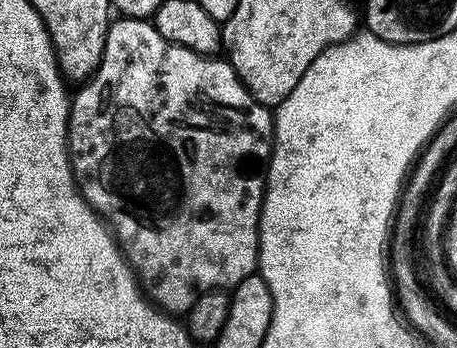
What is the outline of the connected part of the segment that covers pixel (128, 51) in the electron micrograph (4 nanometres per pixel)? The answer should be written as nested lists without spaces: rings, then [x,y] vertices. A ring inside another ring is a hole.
[[[117,17],[109,24],[103,57],[96,73],[78,91],[81,92],[77,96],[72,96],[69,112],[69,161],[73,165],[73,177],[85,202],[108,224],[118,244],[123,245],[125,261],[133,268],[142,292],[160,310],[177,317],[180,311],[181,314],[188,312],[195,300],[208,291],[235,288],[243,277],[254,274],[259,267],[261,202],[265,200],[265,176],[269,170],[269,156],[273,154],[275,119],[270,108],[253,100],[253,94],[241,84],[233,66],[224,58],[200,55],[165,42],[152,22],[145,19]]]

